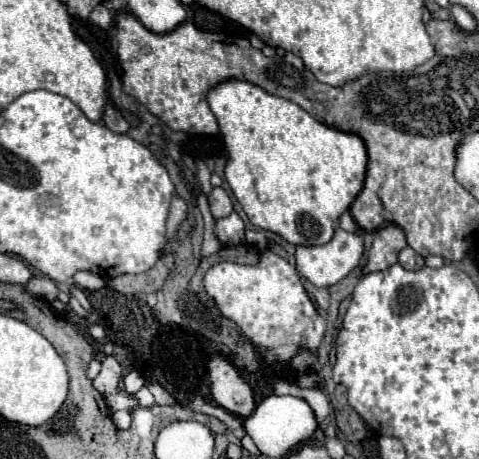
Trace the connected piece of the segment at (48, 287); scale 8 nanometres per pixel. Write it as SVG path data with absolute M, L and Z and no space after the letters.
M33 277L25 289L35 295L35 297L41 297L41 299L47 299L47 301L55 301L57 295L59 295L59 287L55 281L51 281L49 277Z

